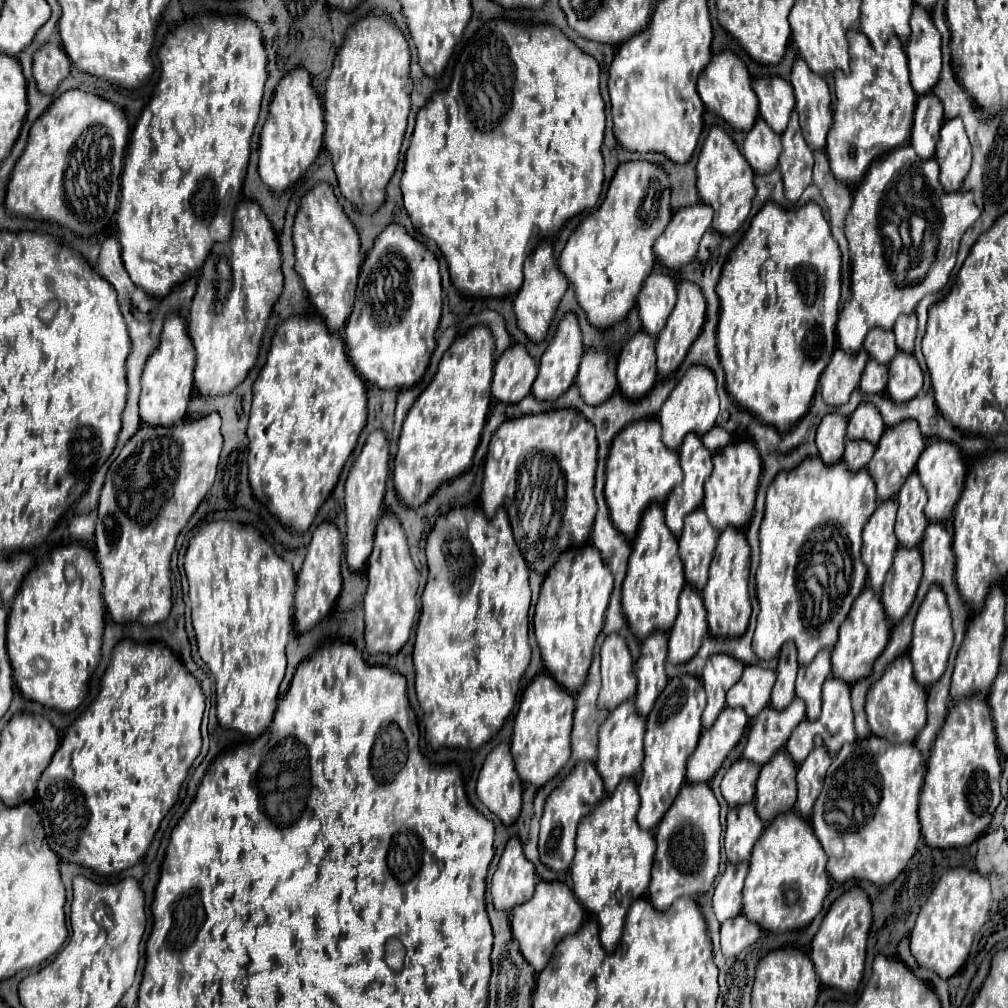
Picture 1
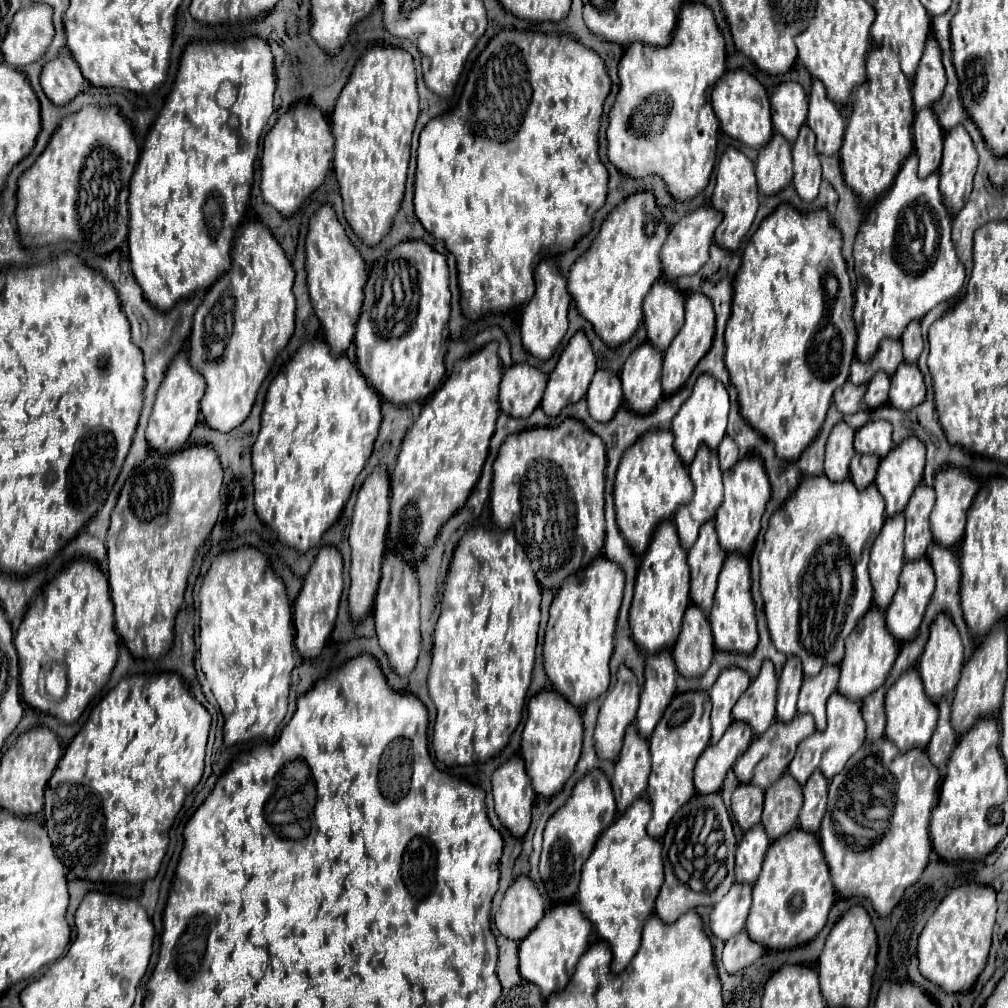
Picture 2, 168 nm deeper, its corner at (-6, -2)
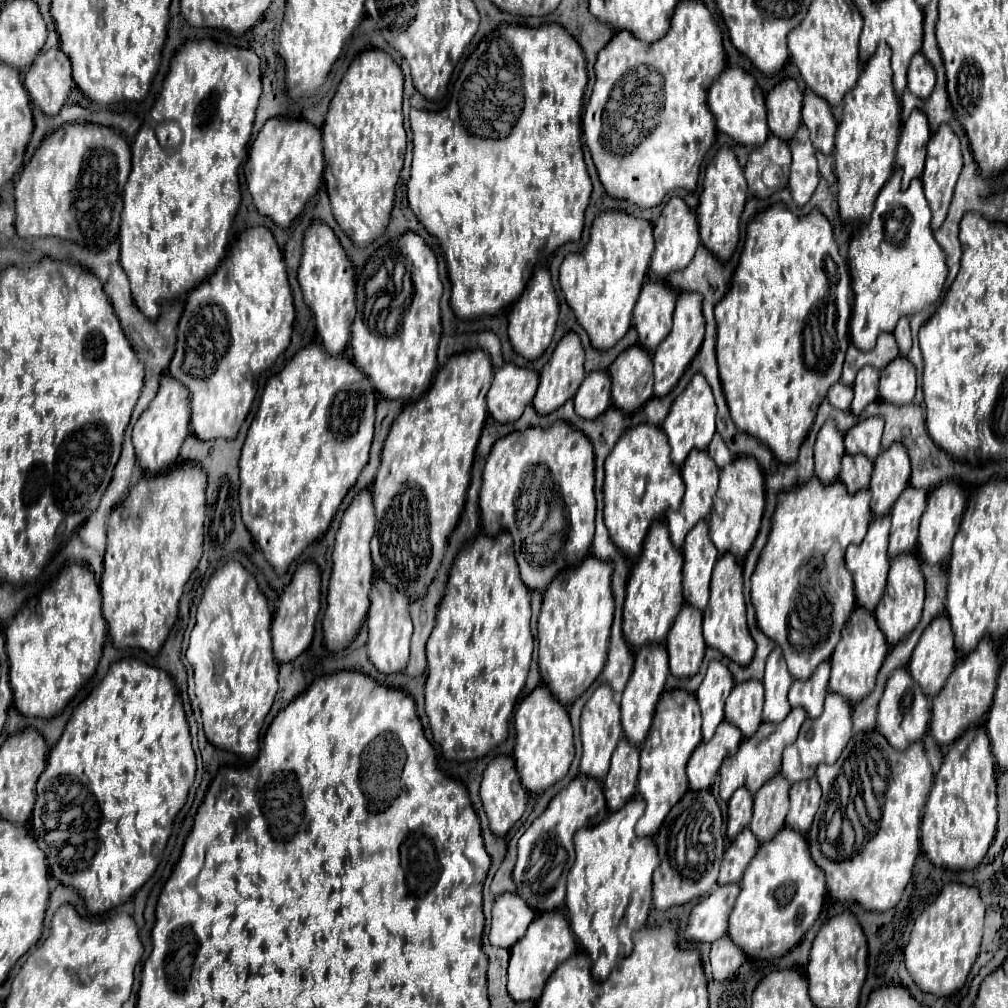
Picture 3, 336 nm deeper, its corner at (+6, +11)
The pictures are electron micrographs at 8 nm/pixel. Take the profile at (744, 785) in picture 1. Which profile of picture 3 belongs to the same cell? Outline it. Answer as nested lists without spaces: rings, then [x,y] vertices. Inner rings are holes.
[[[745,787],[737,789],[729,799],[729,815],[727,815],[727,835],[735,839],[735,835],[749,825],[753,811],[753,793],[745,791]]]

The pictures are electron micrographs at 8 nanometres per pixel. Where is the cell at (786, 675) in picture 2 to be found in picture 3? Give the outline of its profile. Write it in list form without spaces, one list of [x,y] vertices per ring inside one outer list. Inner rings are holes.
[[[775,647],[769,653],[767,665],[765,665],[765,705],[763,705],[763,721],[779,723],[787,717],[791,711],[791,705],[787,701],[787,691],[793,683],[793,675],[787,671],[783,653],[779,647]]]

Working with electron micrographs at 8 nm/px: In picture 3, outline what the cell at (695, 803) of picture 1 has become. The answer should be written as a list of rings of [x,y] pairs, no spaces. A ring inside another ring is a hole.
[[[687,791],[677,805],[671,807],[669,815],[665,817],[665,823],[661,825],[661,829],[655,835],[655,843],[657,843],[657,851],[659,851],[659,873],[653,875],[653,907],[655,909],[669,909],[671,905],[683,905],[695,897],[703,897],[707,895],[713,885],[717,883],[719,877],[719,867],[721,867],[721,857],[725,851],[725,837],[721,831],[721,811],[719,805],[715,801],[715,797],[711,795],[711,791]]]

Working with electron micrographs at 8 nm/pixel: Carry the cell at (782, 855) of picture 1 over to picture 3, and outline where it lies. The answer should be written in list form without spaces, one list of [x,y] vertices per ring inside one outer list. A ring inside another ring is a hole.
[[[783,827],[769,843],[761,843],[741,881],[741,893],[729,915],[729,937],[749,957],[781,957],[795,947],[815,923],[825,901],[825,875],[809,855],[807,839]]]

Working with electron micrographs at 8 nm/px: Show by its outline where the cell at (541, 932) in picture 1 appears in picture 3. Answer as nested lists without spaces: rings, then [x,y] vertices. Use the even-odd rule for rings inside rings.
[[[543,911],[529,925],[525,939],[519,939],[511,947],[511,959],[507,967],[507,991],[515,1001],[537,1001],[541,997],[545,981],[553,975],[553,971],[569,959],[569,955],[577,949],[575,935],[569,927],[569,921],[563,911]]]

